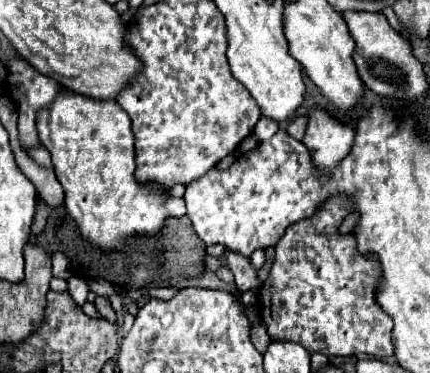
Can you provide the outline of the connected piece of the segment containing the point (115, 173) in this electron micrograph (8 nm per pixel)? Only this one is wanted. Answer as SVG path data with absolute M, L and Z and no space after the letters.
M63 91L55 103L39 111L37 131L41 143L53 157L55 175L65 189L65 207L83 239L101 251L121 251L129 237L135 235L157 235L167 219L185 215L185 201L181 197L169 195L167 187L159 187L153 181L139 183L135 179L135 151L133 151L133 131L129 115L115 103L103 103L97 99L87 99L83 95Z

